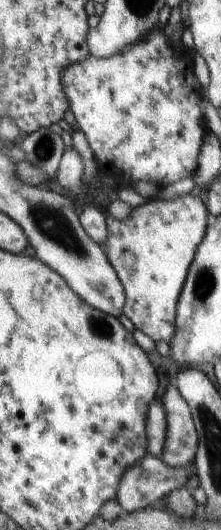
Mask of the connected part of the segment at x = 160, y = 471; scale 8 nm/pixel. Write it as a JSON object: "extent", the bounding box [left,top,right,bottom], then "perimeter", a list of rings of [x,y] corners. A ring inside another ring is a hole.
{"extent":[115,453,196,514],"perimeter":[[[148,453],[144,458],[124,469],[115,499],[120,503],[124,514],[150,508],[162,502],[173,490],[184,487],[196,471],[196,463],[190,463],[185,467],[169,467],[159,458]]]}

